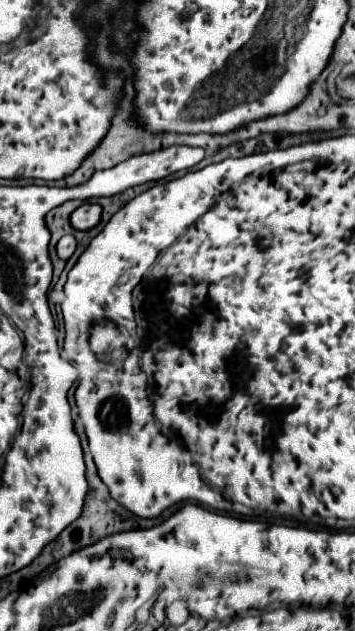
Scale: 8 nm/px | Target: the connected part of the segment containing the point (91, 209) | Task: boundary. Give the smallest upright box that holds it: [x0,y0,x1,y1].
[70,203,102,231]

